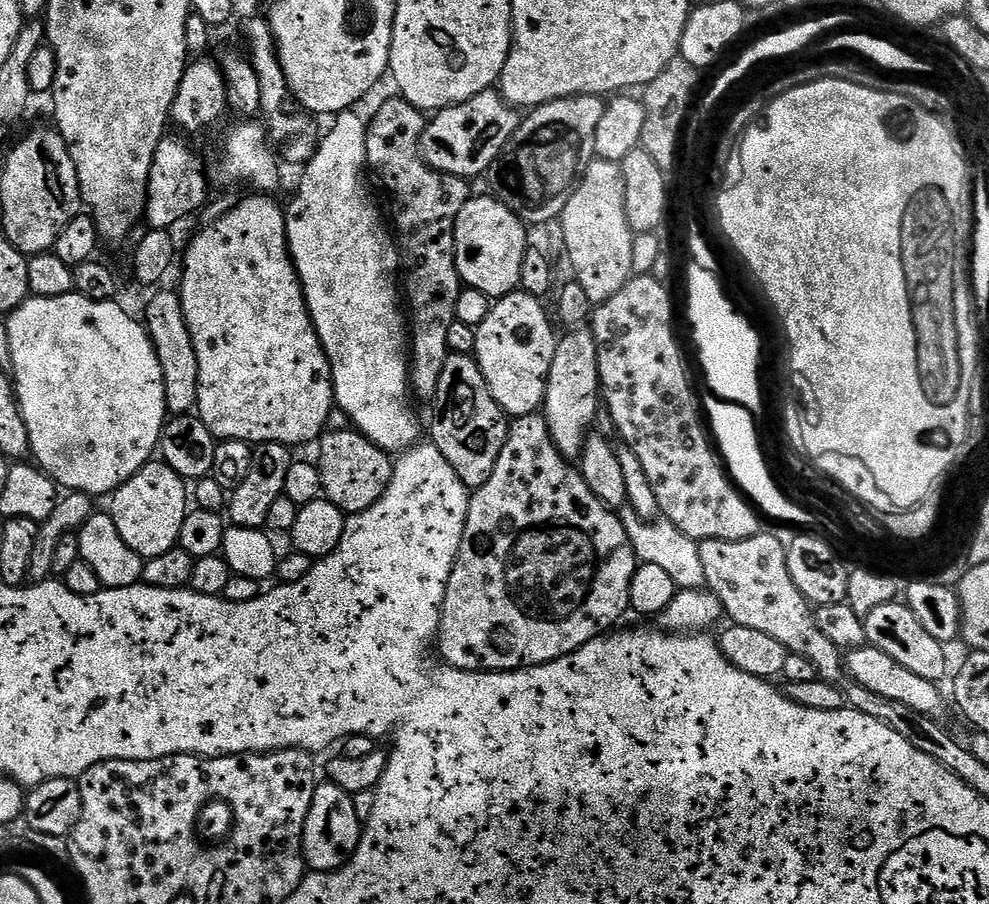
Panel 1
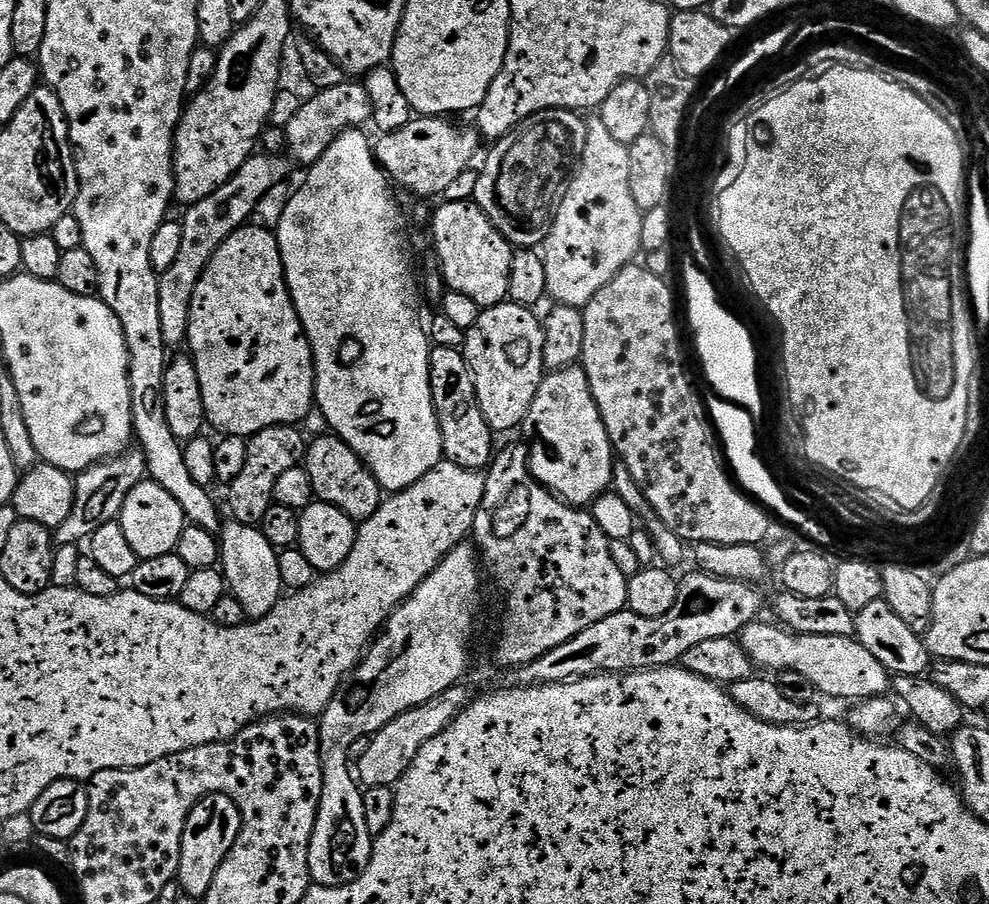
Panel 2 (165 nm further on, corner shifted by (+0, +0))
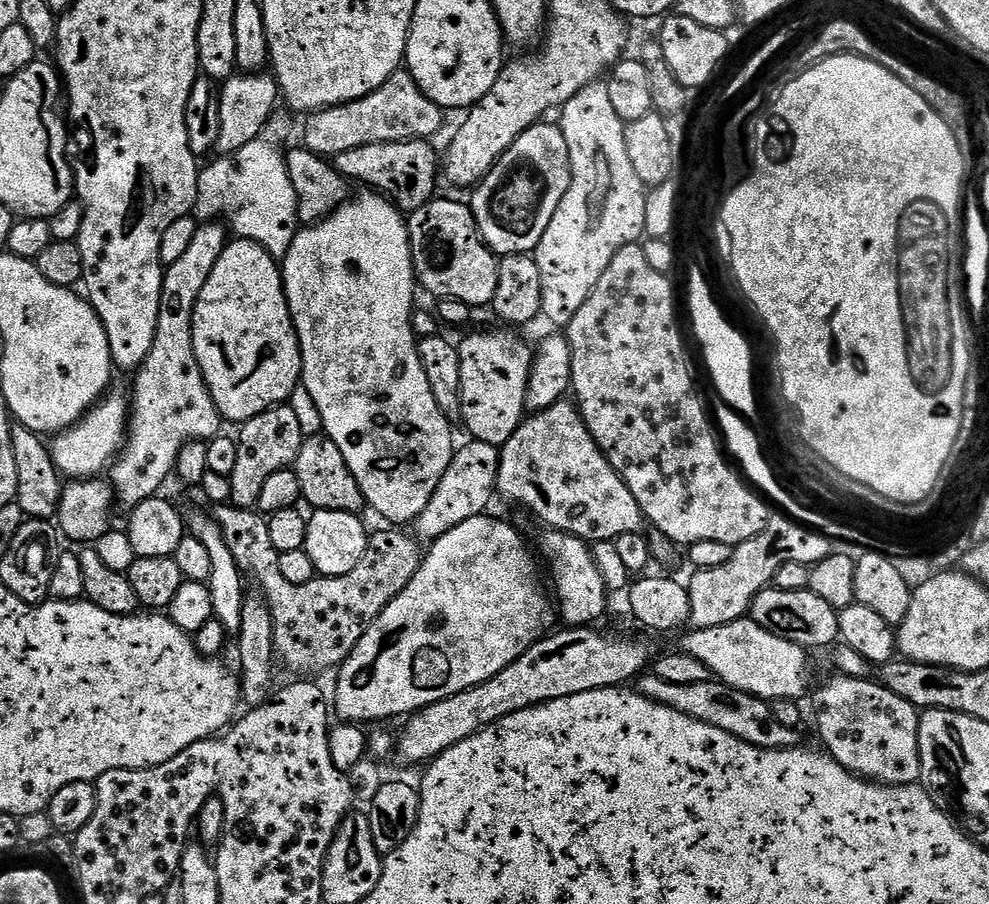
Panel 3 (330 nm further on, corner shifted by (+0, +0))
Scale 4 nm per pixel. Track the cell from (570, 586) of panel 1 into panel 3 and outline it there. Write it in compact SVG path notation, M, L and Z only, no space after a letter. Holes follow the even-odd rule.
M544 530L544 531L541 531L541 533L542 533L540 536L540 552L541 553L539 552L539 555L542 557L542 560L543 560L542 555L544 555L544 560L546 563L548 563L548 572L550 575L552 575L552 584L554 587L556 587L556 596L554 592L554 604L555 604L555 607L558 609L559 619L561 616L561 618L565 620L563 622L565 625L568 625L574 628L582 628L585 626L595 625L597 623L595 620L602 619L604 616L604 611L606 611L608 608L608 588L606 585L604 585L604 576L602 573L600 573L600 568L598 565L596 565L596 560L594 557L592 557L591 550L588 549L588 548L591 548L589 541L580 540L578 539L577 536L572 536L568 532L557 532L555 530Z

